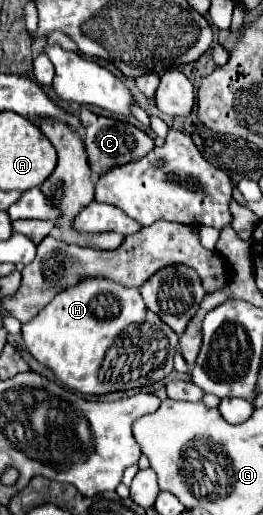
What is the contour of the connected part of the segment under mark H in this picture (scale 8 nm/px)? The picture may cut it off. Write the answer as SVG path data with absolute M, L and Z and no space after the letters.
M85 277L77 285L59 291L37 317L23 325L21 333L25 347L39 363L49 367L65 387L87 395L145 387L165 379L173 371L173 355L177 349L177 335L145 307L139 289L123 287L105 277Z

